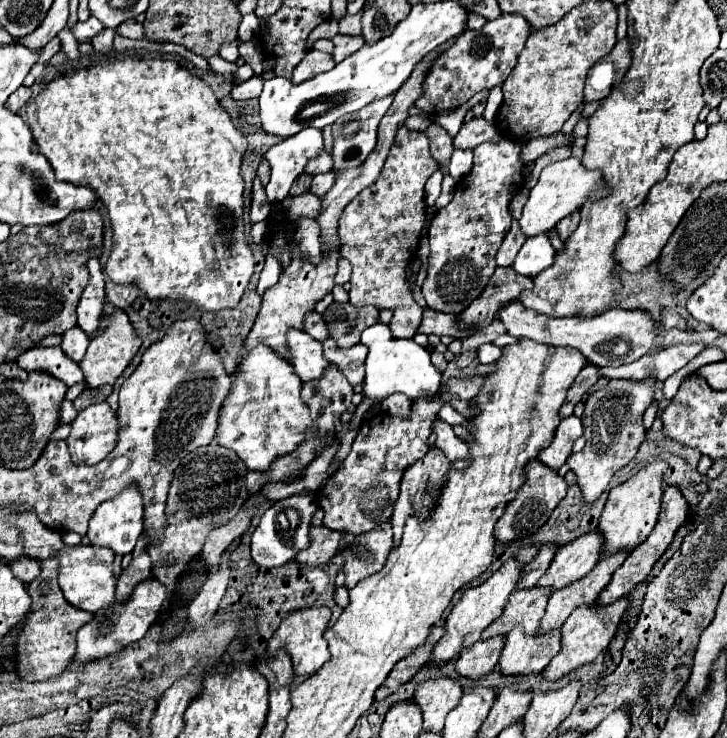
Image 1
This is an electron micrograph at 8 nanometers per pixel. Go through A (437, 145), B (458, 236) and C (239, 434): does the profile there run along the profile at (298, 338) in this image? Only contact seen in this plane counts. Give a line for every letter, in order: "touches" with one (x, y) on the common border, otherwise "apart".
A: apart
B: apart
C: touches (295, 371)

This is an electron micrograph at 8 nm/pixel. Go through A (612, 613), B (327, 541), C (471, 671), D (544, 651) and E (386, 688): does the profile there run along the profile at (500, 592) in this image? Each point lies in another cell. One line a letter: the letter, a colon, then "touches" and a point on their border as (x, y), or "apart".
A: apart
B: apart
C: touches (466, 648)
D: apart
E: touches (435, 644)

